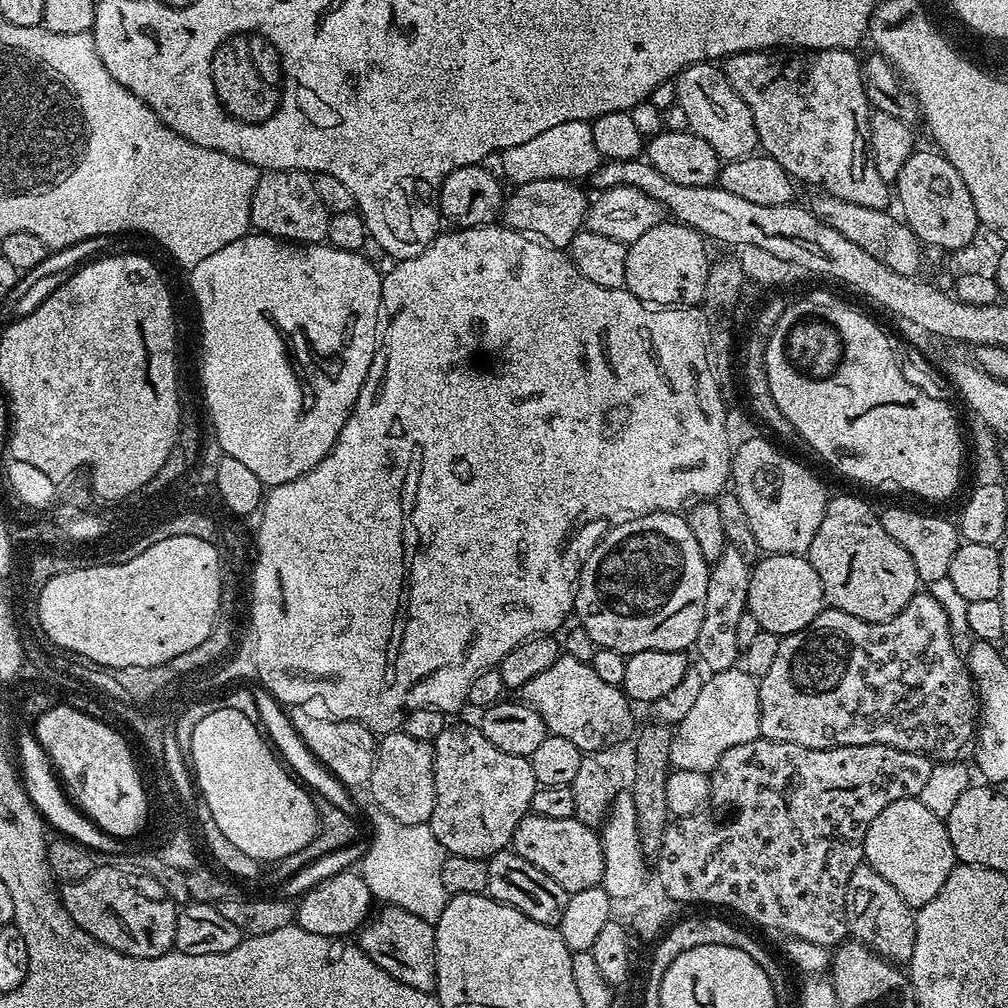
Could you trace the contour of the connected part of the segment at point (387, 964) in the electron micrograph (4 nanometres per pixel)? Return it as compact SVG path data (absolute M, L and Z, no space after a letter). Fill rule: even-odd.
M393 904L381 909L359 929L361 950L378 966L382 966L390 978L398 978L398 982L406 982L406 986L414 986L414 990L435 993L436 929L433 921L418 918L418 914L410 914L410 910L402 910Z

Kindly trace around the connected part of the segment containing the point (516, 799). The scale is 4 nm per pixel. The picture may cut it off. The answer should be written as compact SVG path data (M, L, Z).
M449 723L445 726L442 734L438 734L438 738L434 741L434 751L436 754L436 761L434 762L434 790L436 791L436 801L434 802L434 814L430 821L432 829L434 830L434 838L438 838L438 842L444 847L445 853L454 856L487 860L489 856L505 851L511 845L514 830L518 830L518 826L523 822L524 817L529 815L532 807L532 799L538 787L536 779L534 778L531 759L527 756L506 754L506 750L498 750L498 746L494 746L494 742L490 742L490 738L486 738L486 734L482 734L479 727L472 725L471 728L468 724Z

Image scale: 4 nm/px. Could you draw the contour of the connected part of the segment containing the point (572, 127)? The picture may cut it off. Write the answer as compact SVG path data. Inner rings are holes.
M589 121L562 122L559 126L550 126L550 130L542 130L542 134L534 134L530 142L522 142L522 146L510 146L501 152L504 180L509 185L538 182L539 180L579 181L579 176L591 177L601 159L594 146L594 134Z

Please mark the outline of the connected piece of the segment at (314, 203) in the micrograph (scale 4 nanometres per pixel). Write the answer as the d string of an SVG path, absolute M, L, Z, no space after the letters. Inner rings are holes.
M265 171L252 195L250 218L252 228L265 236L277 236L298 244L319 244L325 239L330 213L314 190L312 176L307 172Z

